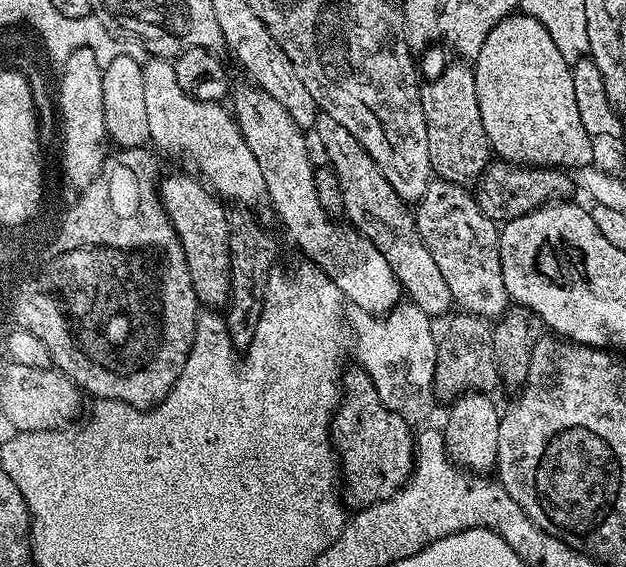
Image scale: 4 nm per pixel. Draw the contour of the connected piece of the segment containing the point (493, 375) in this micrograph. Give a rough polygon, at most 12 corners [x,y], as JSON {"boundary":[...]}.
{"boundary":[[457,316],[439,337],[437,399],[501,387],[492,324]]}

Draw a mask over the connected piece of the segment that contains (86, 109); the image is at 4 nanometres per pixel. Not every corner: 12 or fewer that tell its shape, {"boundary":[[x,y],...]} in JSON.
{"boundary":[[91,48],[62,62],[60,124],[68,148],[44,160],[71,200],[108,155],[104,68]]}

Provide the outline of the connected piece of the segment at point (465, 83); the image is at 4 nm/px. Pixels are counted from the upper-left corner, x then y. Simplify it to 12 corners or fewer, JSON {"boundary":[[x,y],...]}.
{"boundary":[[467,63],[421,83],[430,166],[472,186],[494,153]]}

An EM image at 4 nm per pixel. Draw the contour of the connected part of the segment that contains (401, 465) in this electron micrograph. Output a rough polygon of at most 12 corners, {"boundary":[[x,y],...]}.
{"boundary":[[363,368],[342,376],[330,435],[343,503],[388,500],[412,477],[413,425]]}

